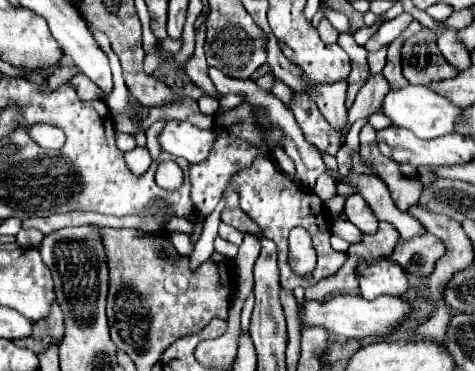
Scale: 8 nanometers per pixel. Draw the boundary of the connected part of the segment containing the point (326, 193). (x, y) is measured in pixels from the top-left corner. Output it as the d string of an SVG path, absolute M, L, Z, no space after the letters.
M320 176L318 178L318 182L316 182L316 194L324 200L324 202L328 202L328 200L332 200L334 196L336 196L336 180L332 178L332 176Z

